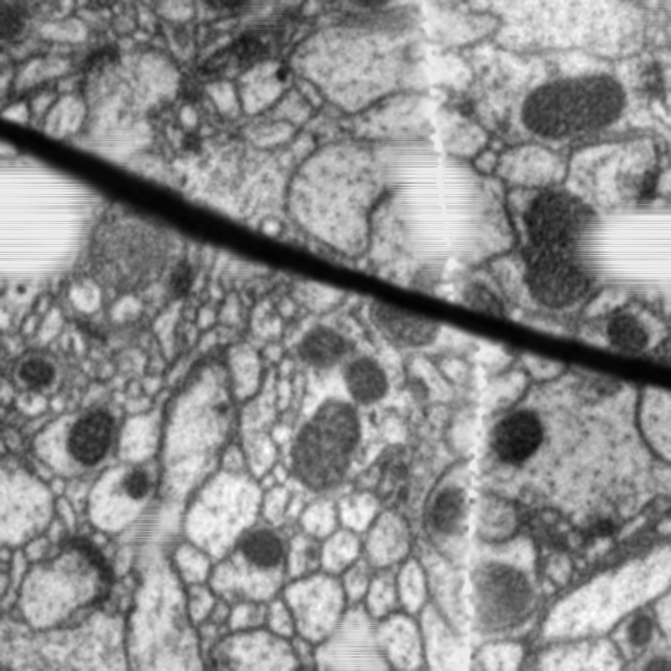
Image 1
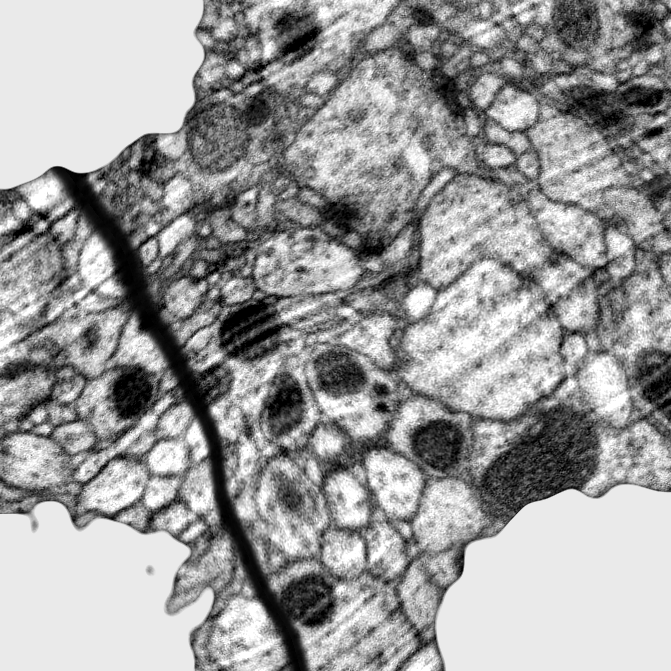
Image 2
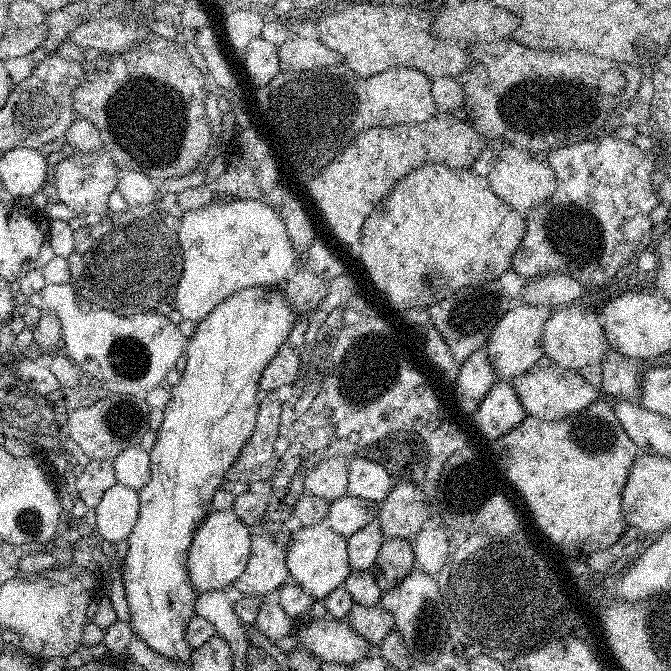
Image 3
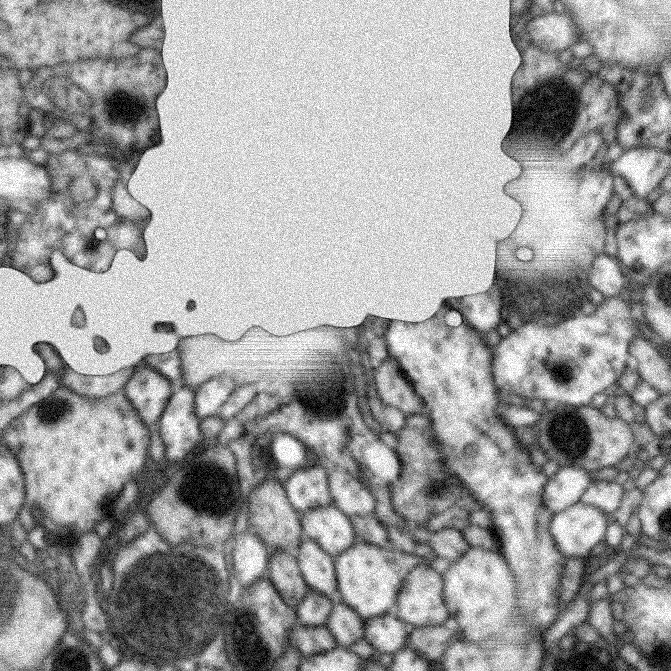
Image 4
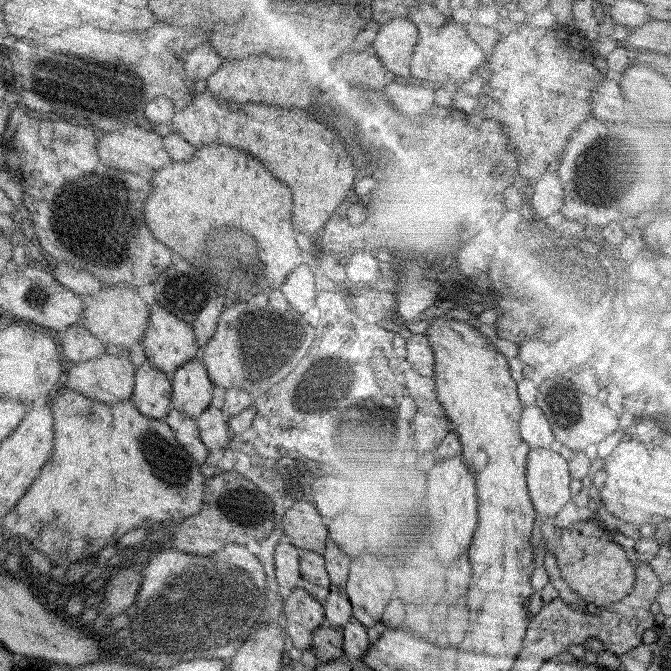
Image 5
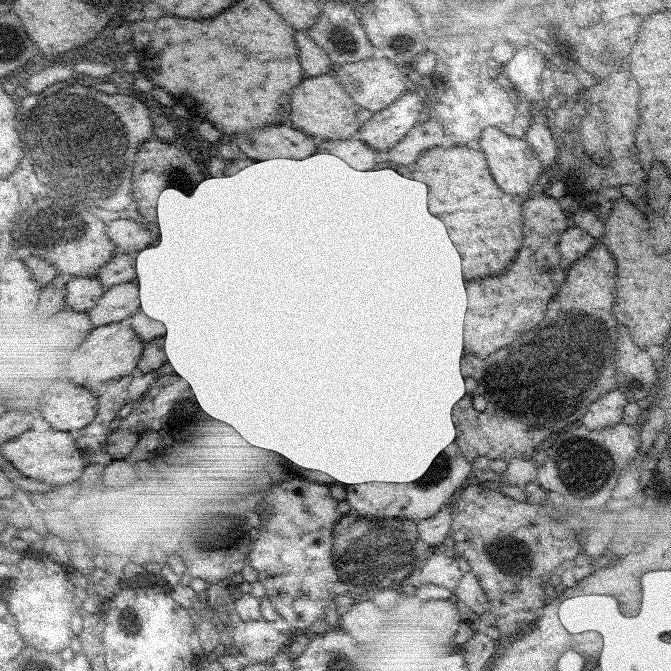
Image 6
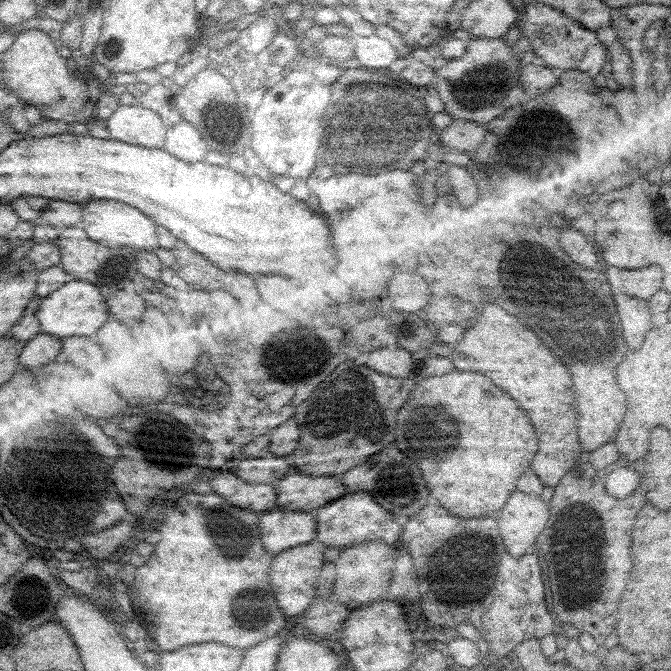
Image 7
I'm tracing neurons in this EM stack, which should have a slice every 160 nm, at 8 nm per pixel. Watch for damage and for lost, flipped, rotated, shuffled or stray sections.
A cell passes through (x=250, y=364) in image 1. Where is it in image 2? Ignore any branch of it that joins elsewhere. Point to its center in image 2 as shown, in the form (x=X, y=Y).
(x=183, y=297)

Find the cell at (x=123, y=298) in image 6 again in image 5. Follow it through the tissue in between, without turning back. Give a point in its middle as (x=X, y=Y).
(x=336, y=564)

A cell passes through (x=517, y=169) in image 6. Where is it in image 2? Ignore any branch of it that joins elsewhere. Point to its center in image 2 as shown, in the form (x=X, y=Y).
(x=603, y=382)

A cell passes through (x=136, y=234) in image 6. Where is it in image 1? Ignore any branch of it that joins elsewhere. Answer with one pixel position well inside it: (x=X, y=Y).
(x=411, y=582)

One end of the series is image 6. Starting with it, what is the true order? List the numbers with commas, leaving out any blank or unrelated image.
6, 4, 3, 7, 5, 1, 2

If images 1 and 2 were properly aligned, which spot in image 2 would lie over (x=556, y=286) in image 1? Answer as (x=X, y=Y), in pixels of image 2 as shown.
(x=516, y=490)

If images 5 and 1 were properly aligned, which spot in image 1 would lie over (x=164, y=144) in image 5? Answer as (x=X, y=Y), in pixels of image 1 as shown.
(x=497, y=160)

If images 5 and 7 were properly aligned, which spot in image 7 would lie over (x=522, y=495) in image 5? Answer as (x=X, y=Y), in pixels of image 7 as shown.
(x=134, y=155)

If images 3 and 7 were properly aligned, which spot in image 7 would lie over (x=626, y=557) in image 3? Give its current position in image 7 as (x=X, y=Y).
(x=136, y=642)

